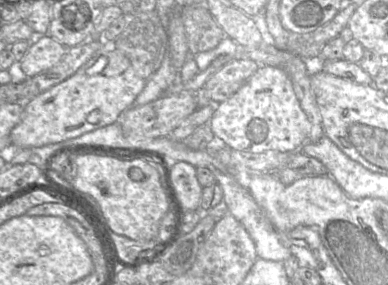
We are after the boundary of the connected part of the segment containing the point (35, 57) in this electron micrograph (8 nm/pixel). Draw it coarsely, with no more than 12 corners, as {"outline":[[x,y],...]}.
{"outline":[[36,36],[20,61],[34,77],[57,64],[67,48]]}

